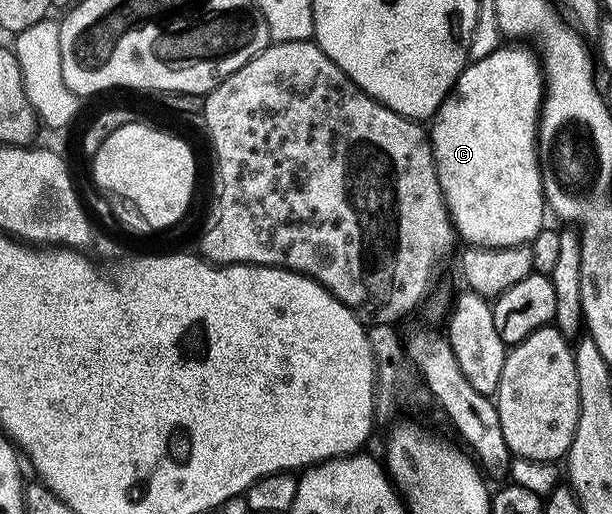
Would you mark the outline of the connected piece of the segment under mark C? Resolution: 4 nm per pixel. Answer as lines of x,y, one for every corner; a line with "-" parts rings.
500,49
489,57
484,57
480,62
469,64
456,88
448,94
444,100
444,106
436,112
436,116
430,125
432,139
432,153
436,157
436,170
440,186
444,192
444,198
448,204
448,213
452,216
452,224
456,226
456,232
461,242
477,249
509,249
519,245
531,245
534,238
546,228
544,213
546,214
546,202
544,200
544,171
540,163
540,151
538,148
538,130
542,120
542,110
546,105
546,73
542,68
542,61
528,49

